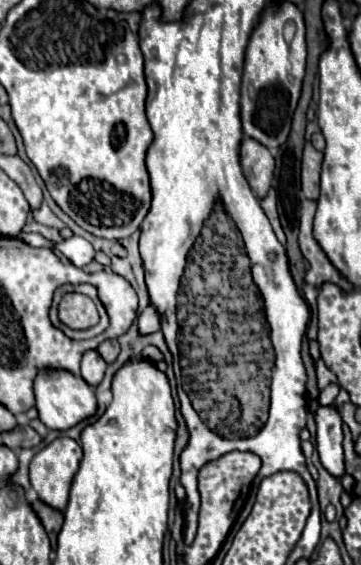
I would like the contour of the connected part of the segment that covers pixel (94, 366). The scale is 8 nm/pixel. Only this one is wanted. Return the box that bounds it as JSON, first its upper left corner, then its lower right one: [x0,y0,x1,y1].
[81,351,107,387]

